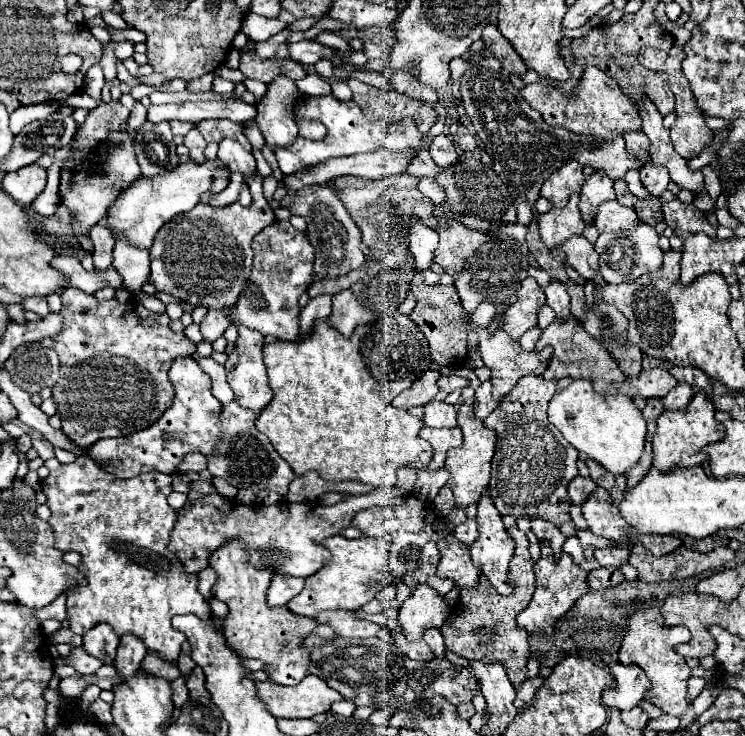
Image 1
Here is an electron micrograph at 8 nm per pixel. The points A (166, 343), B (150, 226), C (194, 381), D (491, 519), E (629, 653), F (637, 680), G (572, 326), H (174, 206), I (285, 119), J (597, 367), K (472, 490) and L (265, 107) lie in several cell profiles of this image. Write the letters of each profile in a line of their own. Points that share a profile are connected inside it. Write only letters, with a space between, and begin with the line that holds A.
A
B H
C
D
E
F
G J
I L
K

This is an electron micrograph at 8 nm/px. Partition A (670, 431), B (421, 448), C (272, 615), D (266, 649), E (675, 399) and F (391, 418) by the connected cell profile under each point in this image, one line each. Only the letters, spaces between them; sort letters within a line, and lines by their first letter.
A
B F
C D
E

